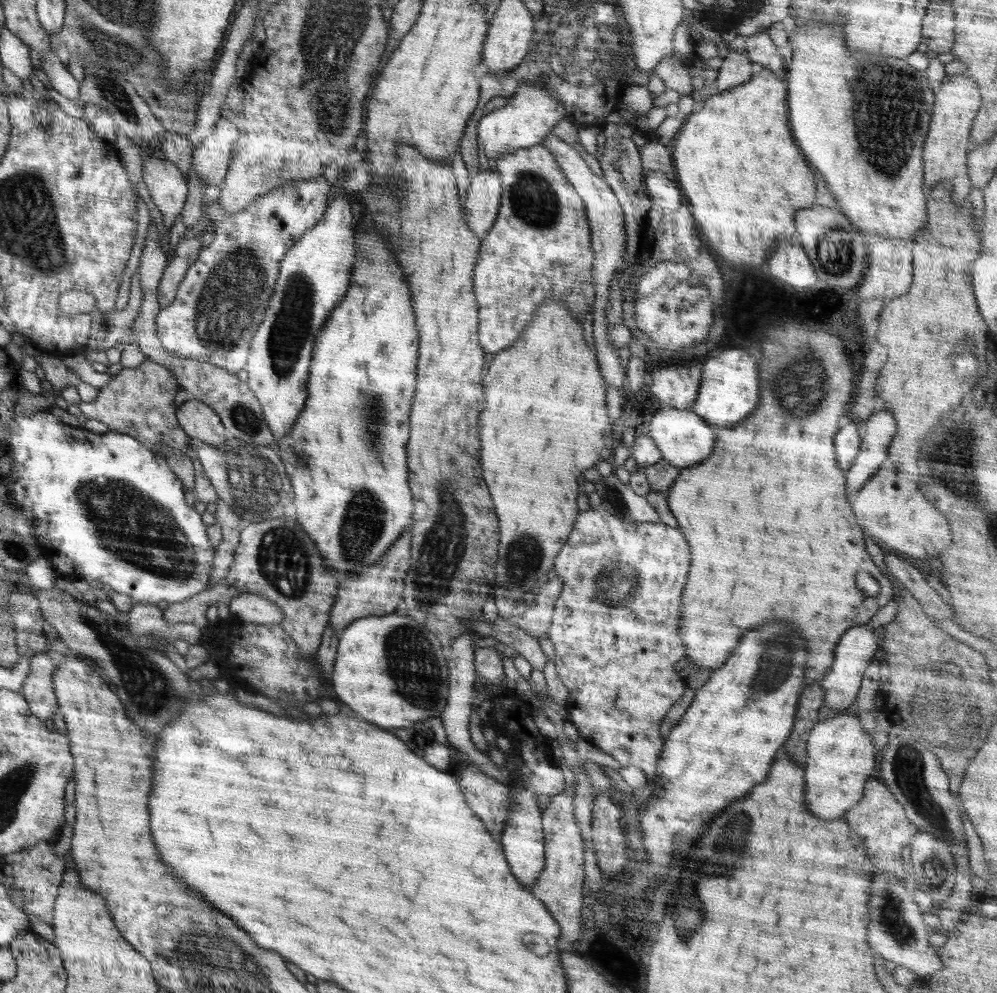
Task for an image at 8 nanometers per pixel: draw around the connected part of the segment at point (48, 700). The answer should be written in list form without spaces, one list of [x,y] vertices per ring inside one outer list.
[[[36,654],[30,660],[29,674],[23,682],[22,695],[35,718],[47,721],[59,711],[52,675],[61,658],[51,654]]]

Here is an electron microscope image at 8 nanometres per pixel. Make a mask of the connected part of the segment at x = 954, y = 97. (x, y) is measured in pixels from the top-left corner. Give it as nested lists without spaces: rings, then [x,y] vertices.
[[[959,74],[957,76],[946,76],[944,84],[936,88],[934,110],[929,124],[929,131],[923,146],[924,152],[924,183],[923,190],[932,190],[934,185],[940,182],[950,181],[954,192],[952,200],[956,204],[962,204],[968,192],[974,188],[968,177],[967,156],[971,149],[970,131],[973,120],[980,110],[981,94],[979,86],[971,76]]]

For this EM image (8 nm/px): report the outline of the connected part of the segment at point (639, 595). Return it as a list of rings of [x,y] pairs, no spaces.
[[[595,506],[586,511],[579,511],[565,545],[556,555],[553,568],[557,576],[562,579],[563,585],[560,596],[555,602],[551,623],[547,630],[547,638],[554,645],[558,677],[570,693],[569,721],[586,741],[613,756],[614,760],[618,760],[621,768],[636,766],[645,772],[648,780],[646,786],[634,789],[632,792],[636,802],[644,803],[654,792],[654,773],[666,739],[661,735],[662,721],[686,689],[685,681],[680,678],[679,672],[674,672],[674,668],[677,667],[676,662],[680,662],[684,658],[684,646],[682,646],[682,638],[678,634],[678,616],[680,616],[680,596],[682,596],[682,590],[686,586],[686,574],[690,570],[690,548],[688,548],[684,534],[680,530],[674,530],[661,520],[656,523],[639,522],[638,524],[622,522],[622,519],[606,512],[602,506]]]

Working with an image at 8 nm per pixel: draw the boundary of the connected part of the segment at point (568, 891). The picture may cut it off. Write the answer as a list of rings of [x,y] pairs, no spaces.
[[[575,785],[552,797],[543,810],[542,824],[545,838],[545,865],[531,893],[542,901],[552,918],[561,928],[560,948],[570,949],[573,942],[580,938],[580,908],[582,908],[582,886],[585,881],[585,844],[575,819],[573,800]]]

